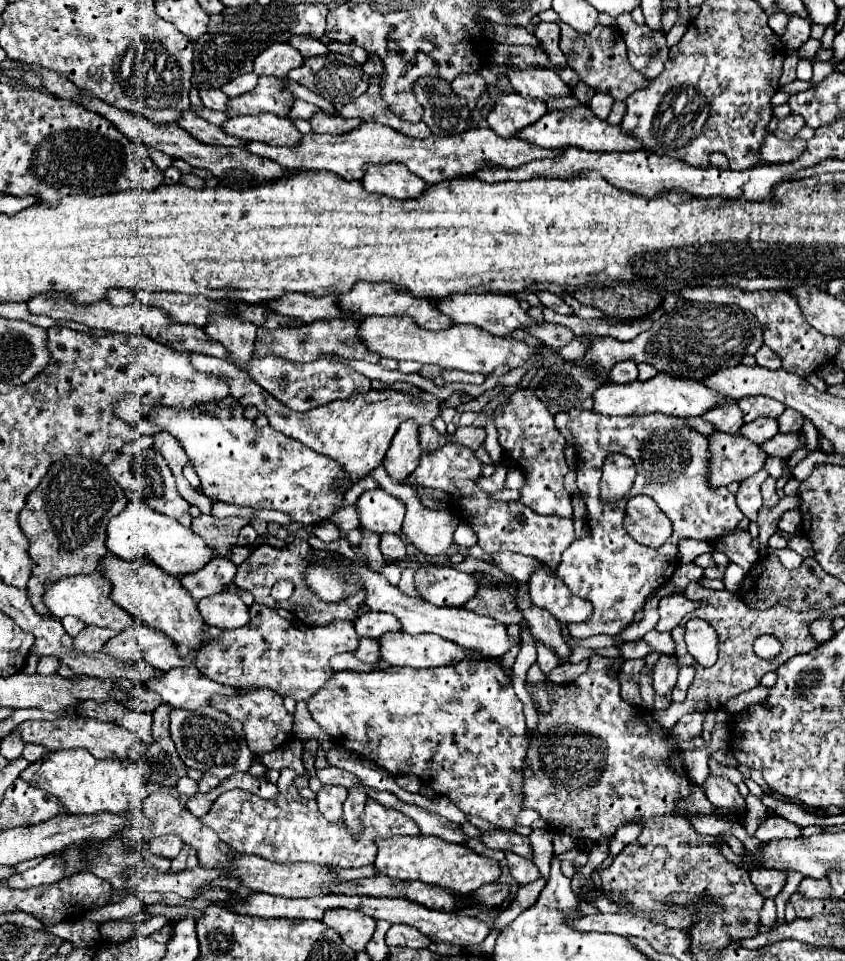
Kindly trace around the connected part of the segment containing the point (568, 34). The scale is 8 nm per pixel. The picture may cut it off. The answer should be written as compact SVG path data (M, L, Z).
M558 21L560 27L560 49L564 55L568 55L568 65L578 73L580 81L584 81L588 87L600 93L612 95L616 101L624 101L628 95L632 95L638 89L644 89L644 85L650 85L650 79L640 75L636 69L630 67L626 59L626 43L622 33L616 27L604 27L596 25L590 33L578 33L566 23Z

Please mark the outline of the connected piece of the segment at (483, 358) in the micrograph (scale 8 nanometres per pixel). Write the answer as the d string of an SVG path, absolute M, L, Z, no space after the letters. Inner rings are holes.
M366 317L358 325L358 337L370 353L384 359L436 363L446 369L460 369L482 375L488 375L500 365L506 365L510 369L522 367L536 353L534 349L528 349L528 345L524 345L522 341L508 341L508 337L488 335L484 329L474 325L454 323L450 329L428 331L412 325L412 321L408 321L406 317Z

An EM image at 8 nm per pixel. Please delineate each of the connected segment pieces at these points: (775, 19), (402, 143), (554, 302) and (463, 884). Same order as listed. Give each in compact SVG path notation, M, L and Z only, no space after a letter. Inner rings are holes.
M774 13L774 15L770 15L770 19L768 19L768 25L772 27L772 31L776 33L776 35L782 35L784 33L784 29L786 29L786 23L788 23L788 13Z
M362 123L352 133L344 135L304 135L294 147L278 147L278 145L264 145L258 141L246 141L246 151L268 157L280 165L288 165L290 169L312 169L312 171L330 171L344 179L362 179L368 165L382 165L382 163L402 163L414 175L422 177L428 183L440 183L444 179L452 179L456 175L468 175L480 169L480 165L500 165L500 167L518 167L530 163L534 159L554 157L556 149L542 149L532 147L520 139L504 139L496 137L488 127L468 129L460 135L452 137L436 137L430 135L426 139L414 139L396 129L390 129L380 123Z
M536 291L536 295L538 295L538 299L540 299L540 303L542 303L544 307L548 307L548 309L552 309L552 311L556 311L556 313L572 315L572 309L570 309L558 295L548 293L548 291Z
M414 835L414 837L390 837L378 839L378 855L374 867L388 877L396 877L402 881L422 881L430 885L444 887L456 895L474 893L478 887L492 883L500 877L500 867L494 859L474 853L472 849L456 843L448 843L440 837Z

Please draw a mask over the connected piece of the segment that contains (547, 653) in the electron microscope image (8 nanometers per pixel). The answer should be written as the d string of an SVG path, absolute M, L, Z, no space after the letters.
M536 643L536 649L538 649L538 665L540 665L542 673L550 675L550 671L554 667L558 667L558 657L550 649L546 649L544 645L540 645L540 643Z

